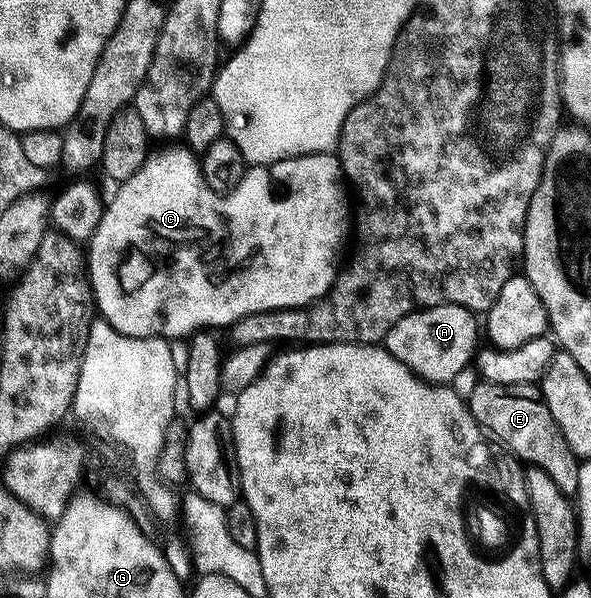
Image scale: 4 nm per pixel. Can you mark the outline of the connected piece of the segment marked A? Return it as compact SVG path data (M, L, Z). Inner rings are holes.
M439 304L423 306L412 310L383 339L383 349L395 360L402 362L407 369L424 382L449 384L452 378L474 361L479 349L477 342L478 315L459 304Z

